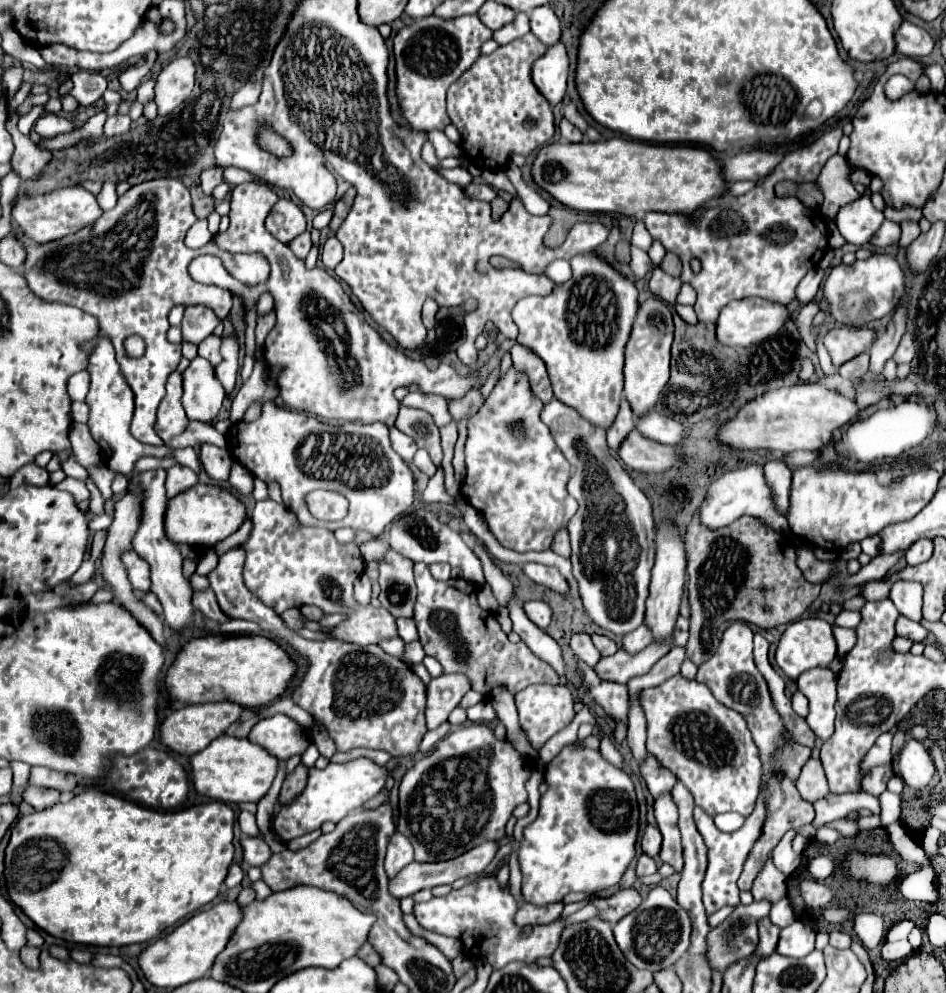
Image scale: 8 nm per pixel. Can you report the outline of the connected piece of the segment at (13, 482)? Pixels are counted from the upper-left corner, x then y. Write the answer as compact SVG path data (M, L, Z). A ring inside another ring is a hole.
M30 462L30 466L22 466L22 470L18 470L18 474L14 474L10 478L10 488L16 488L26 482L34 484L34 486L46 486L48 484L48 470Z

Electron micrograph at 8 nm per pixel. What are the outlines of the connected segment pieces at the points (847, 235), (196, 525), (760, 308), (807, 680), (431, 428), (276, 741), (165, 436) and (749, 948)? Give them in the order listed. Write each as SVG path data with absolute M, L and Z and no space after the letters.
M862 196L842 206L838 216L834 218L842 238L848 244L856 244L856 246L868 244L874 232L880 228L882 220L884 220L884 214L872 206L868 196Z
M196 484L186 492L168 500L166 506L166 538L178 544L192 546L214 546L216 542L230 536L244 522L246 510L238 498L228 490L214 484Z
M744 298L730 302L730 306L722 308L722 314L716 322L716 340L724 346L750 346L758 344L770 336L774 336L788 318L786 306L764 300L764 298Z
M814 668L798 678L798 690L808 698L808 726L820 740L828 740L834 732L836 676L830 668Z
M402 406L396 418L396 426L398 430L410 434L418 448L424 448L432 462L436 466L440 466L442 462L442 448L440 448L440 434L436 424L432 422L430 414L426 414L426 410L418 410L418 408L406 408Z
M284 714L270 716L254 724L248 740L262 746L280 762L282 758L288 760L294 754L302 754L310 744L302 726Z
M174 370L174 374L170 374L170 380L166 382L166 396L158 408L158 422L156 422L156 432L164 442L182 434L188 426L188 418L184 414L180 398L182 398L182 376L178 370Z
M764 900L762 902L752 902L748 906L738 904L734 908L734 912L718 928L712 928L710 934L708 934L708 962L710 962L710 968L724 972L732 962L750 956L758 946L756 922L760 918L764 918L768 912L770 912L770 902L764 902Z

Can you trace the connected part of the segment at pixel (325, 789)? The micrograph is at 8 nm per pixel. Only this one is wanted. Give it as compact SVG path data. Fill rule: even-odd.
M356 758L344 764L330 762L324 770L312 768L304 792L296 796L292 802L278 808L278 814L274 814L272 818L272 828L284 842L290 842L292 838L318 830L326 820L338 822L348 812L362 808L370 798L374 798L386 786L386 780L388 770L384 766L374 764L368 758Z

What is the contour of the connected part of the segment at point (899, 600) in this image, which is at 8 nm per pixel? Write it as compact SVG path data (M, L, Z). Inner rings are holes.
M896 580L890 590L890 600L898 612L910 620L922 620L922 584L910 580Z

